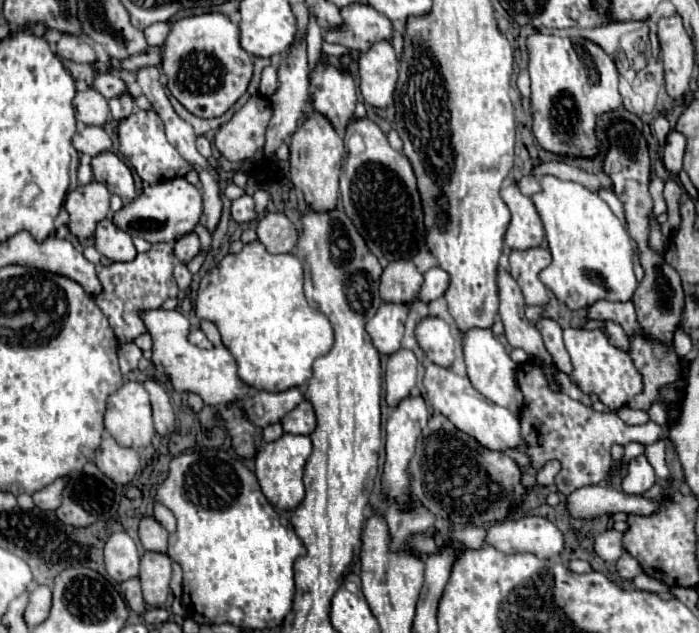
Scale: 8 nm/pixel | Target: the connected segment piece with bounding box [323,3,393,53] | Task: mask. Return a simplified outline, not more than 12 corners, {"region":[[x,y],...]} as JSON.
{"region":[[367,3],[343,7],[345,25],[327,43],[369,51],[393,37],[391,21]]}

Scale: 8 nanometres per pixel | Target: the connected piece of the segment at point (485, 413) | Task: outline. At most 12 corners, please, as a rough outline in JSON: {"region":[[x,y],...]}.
{"region":[[433,363],[423,385],[435,411],[483,447],[505,451],[533,487],[519,419],[469,377]]}

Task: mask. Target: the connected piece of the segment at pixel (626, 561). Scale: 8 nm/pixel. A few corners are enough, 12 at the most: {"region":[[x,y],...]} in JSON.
{"region":[[627,551],[617,561],[617,571],[631,581],[643,573],[639,561]]}

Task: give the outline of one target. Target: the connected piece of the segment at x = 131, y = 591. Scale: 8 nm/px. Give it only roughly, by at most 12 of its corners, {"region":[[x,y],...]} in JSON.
{"region":[[139,579],[121,583],[129,607],[141,615],[145,611]]}

